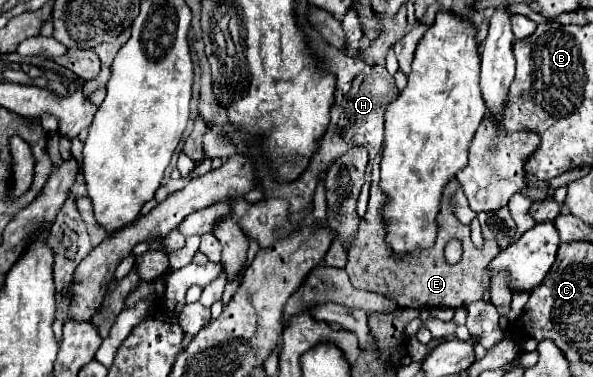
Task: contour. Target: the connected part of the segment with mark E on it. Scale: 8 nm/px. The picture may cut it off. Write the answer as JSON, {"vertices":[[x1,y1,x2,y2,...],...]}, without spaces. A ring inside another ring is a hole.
{"vertices":[[378,157,372,165,372,187,370,187,370,203,368,211,360,221,360,229,354,237,354,243,348,251,348,265,346,273,350,277,350,283,356,289,374,291,390,301,394,301,400,309,412,307,412,309,458,309,466,307,482,297,484,287,488,285,488,263,496,257,500,251,496,241,486,241,484,249,476,249,470,241,470,225,462,225,454,215,454,193,450,193,450,199,442,203,442,211,438,215,438,239,432,249,420,251,406,259,392,257,390,247,384,241,384,225,380,221,380,207,386,203,386,195,378,187],[450,239,460,239,464,245,462,261,456,265,448,265,444,261,444,245]]}

